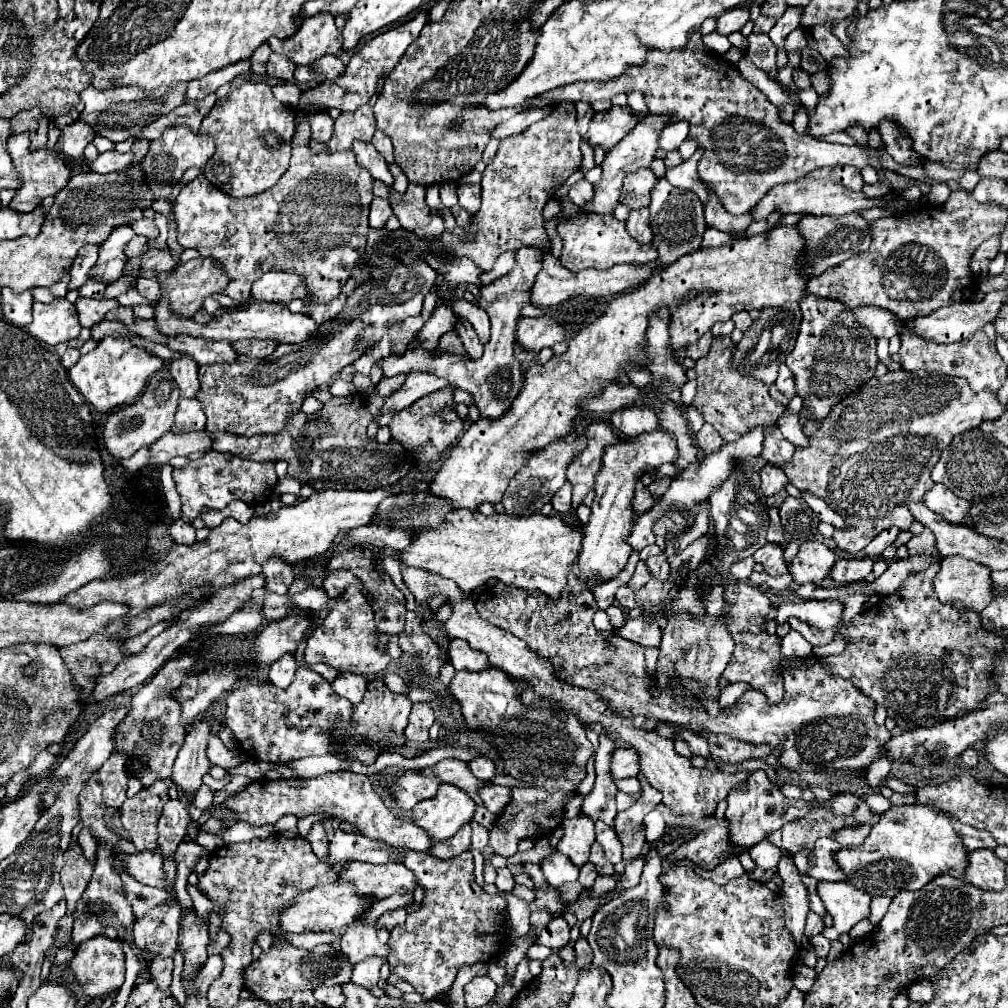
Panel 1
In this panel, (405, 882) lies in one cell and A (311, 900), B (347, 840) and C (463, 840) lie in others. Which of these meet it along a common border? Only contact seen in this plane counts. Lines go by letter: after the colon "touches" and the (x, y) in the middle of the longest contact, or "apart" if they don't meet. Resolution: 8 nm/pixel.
A: touches (354, 890)
B: touches (367, 862)
C: apart

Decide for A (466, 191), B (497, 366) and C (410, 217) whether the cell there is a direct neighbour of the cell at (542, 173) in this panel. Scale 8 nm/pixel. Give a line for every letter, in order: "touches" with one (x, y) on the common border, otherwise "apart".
A: touches (481, 199)
B: touches (531, 245)
C: touches (438, 238)

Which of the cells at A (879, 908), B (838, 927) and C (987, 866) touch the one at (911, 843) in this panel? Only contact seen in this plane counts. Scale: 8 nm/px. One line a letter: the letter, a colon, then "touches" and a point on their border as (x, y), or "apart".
A: touches (882, 895)
B: touches (859, 888)
C: touches (965, 869)

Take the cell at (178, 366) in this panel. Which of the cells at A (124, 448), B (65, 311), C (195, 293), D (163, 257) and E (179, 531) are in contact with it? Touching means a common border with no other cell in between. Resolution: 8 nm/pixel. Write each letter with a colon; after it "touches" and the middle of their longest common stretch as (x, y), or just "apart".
A: touches (174, 381)
B: apart
C: apart
D: apart
E: apart

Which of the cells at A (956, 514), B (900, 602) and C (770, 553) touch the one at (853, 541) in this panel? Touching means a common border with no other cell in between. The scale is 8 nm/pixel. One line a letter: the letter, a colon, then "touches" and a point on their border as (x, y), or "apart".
A: touches (927, 491)
B: apart
C: apart

